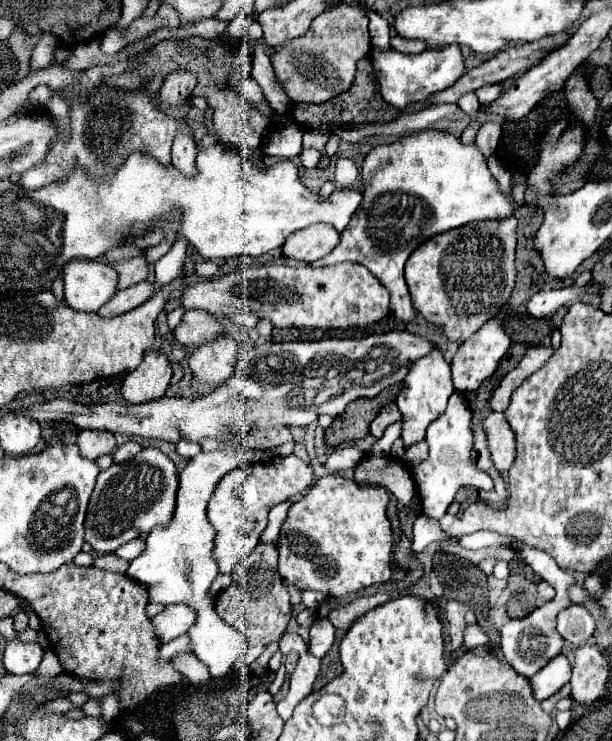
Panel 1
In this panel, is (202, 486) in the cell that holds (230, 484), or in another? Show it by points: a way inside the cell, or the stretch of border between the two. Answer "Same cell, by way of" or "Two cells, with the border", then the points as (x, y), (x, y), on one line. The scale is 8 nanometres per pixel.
Two cells, with the border (217, 565), (212, 556), (216, 531), (211, 523), (209, 523), (206, 514), (207, 505), (219, 481), (227, 473), (245, 463)

